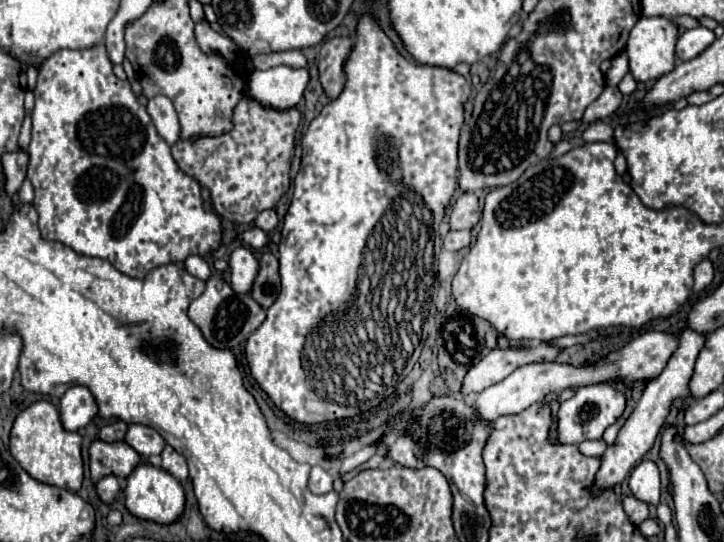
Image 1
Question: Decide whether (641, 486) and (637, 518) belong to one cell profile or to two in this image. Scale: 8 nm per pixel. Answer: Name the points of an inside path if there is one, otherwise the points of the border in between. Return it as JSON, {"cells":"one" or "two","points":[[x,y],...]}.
{"cells":"two","points":[[631,493],[635,494],[636,498],[639,498],[640,500],[642,500],[642,502],[646,502],[646,504],[649,504],[651,507]]}

